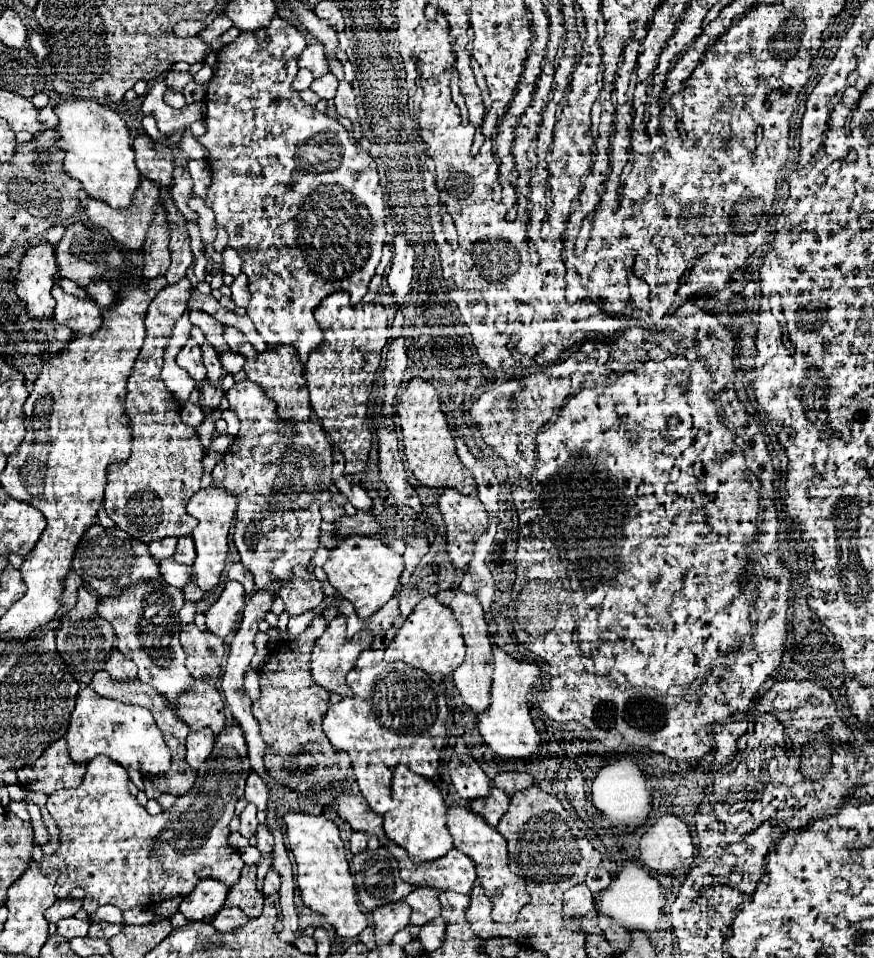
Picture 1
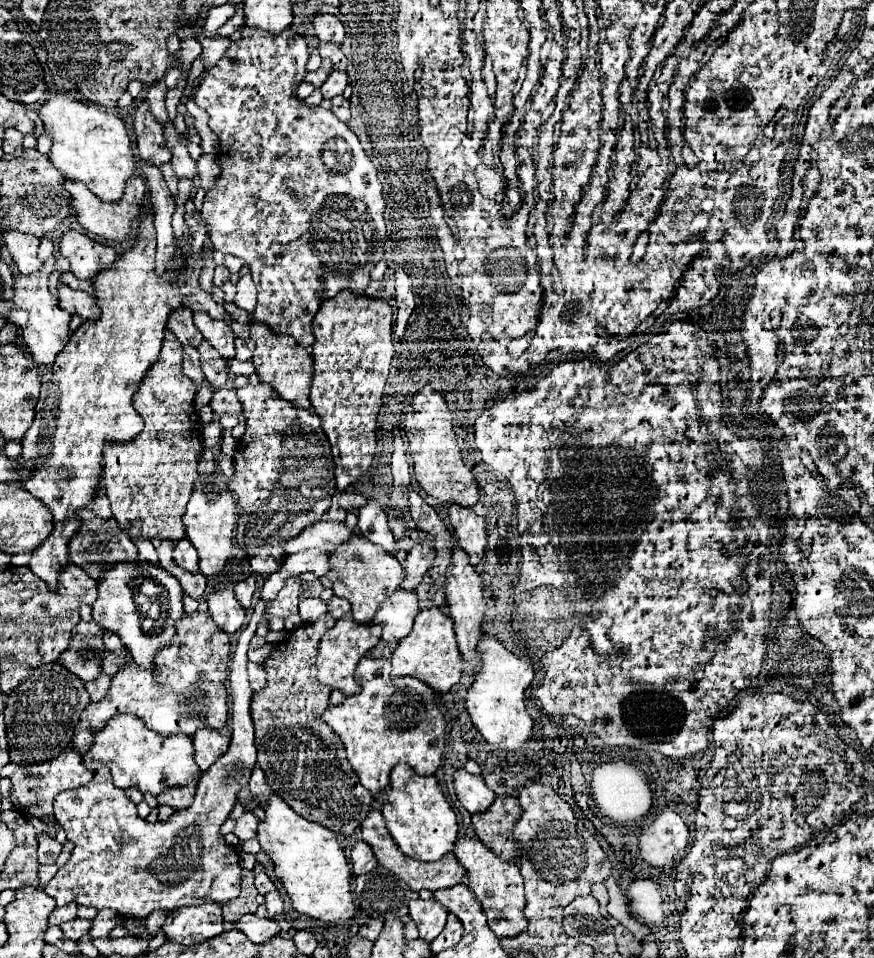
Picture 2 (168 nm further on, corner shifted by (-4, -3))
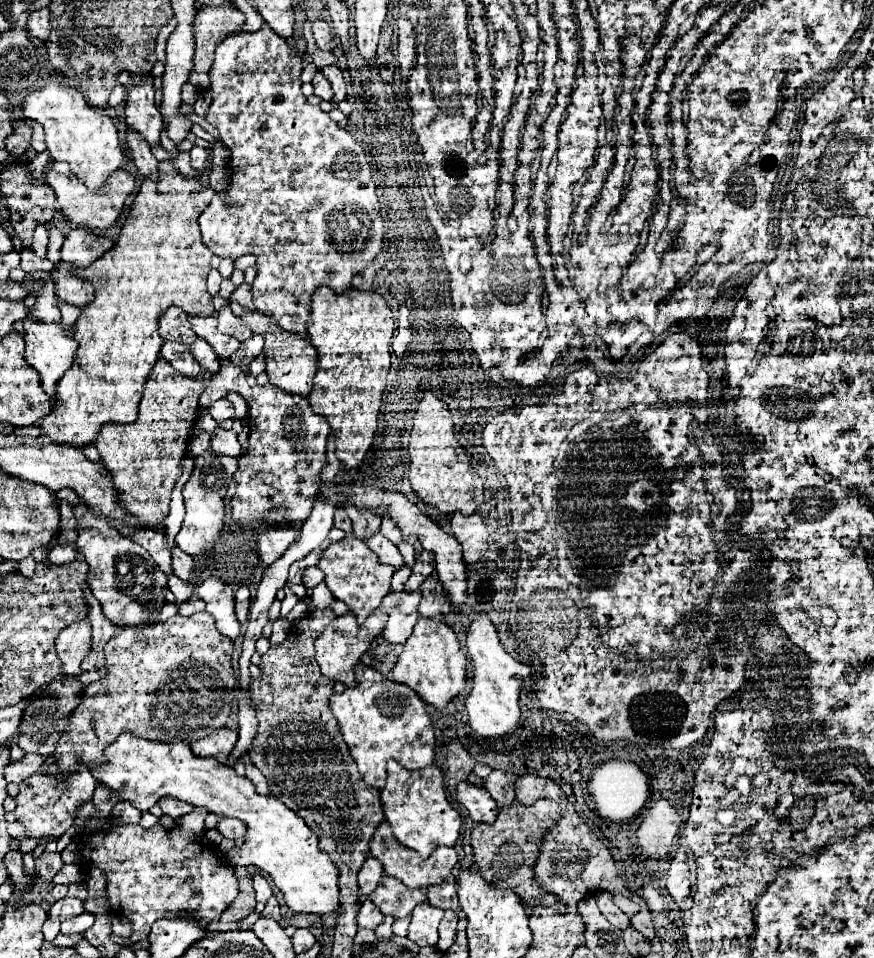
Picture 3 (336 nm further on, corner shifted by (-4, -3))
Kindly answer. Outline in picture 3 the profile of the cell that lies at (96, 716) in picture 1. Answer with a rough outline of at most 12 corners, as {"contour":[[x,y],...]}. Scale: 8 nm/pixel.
{"contour":[[123,732],[91,774],[151,810],[171,796],[245,822],[293,912],[339,908],[339,872],[301,816],[187,742]]}

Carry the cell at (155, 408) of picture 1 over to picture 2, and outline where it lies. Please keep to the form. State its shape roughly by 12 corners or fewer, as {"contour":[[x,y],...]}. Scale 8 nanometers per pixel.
{"contour":[[167,330],[133,396],[145,428],[103,450],[131,538],[185,538],[203,452],[197,386]]}

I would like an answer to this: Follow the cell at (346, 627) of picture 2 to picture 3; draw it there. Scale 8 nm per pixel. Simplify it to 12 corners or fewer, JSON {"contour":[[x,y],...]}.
{"contour":[[347,612],[315,640],[321,674],[353,688],[353,666],[388,616]]}

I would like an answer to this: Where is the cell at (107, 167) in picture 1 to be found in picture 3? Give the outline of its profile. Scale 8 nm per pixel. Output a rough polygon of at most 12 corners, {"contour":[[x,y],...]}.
{"contour":[[51,82],[21,110],[51,158],[101,188],[123,150],[77,88]]}

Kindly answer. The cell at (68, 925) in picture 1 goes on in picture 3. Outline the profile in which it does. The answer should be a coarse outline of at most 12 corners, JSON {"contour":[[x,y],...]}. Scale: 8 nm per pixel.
{"contour":[[91,912],[61,922],[63,934],[83,934],[91,928]]}

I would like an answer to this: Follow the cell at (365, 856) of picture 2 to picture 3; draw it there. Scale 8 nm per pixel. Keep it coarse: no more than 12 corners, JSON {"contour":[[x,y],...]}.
{"contour":[[367,858],[359,870],[359,890],[371,896],[383,876],[383,866]]}

